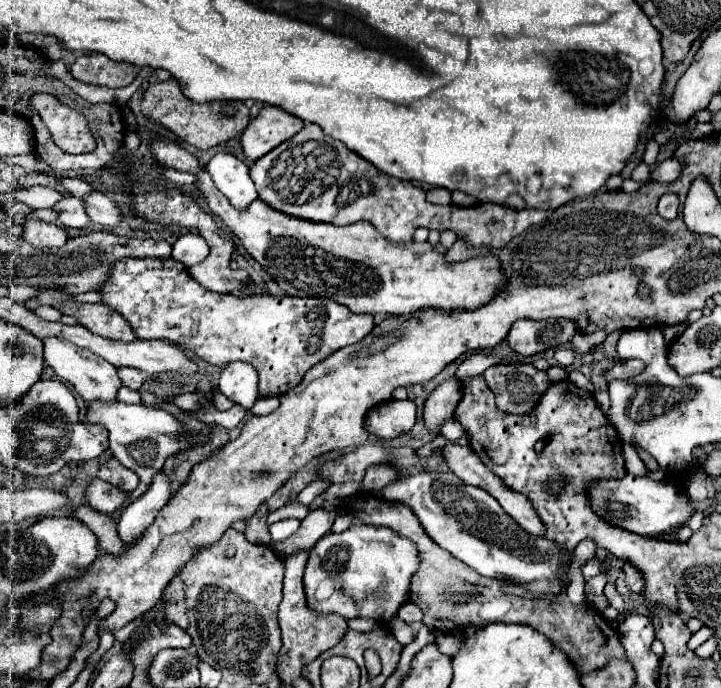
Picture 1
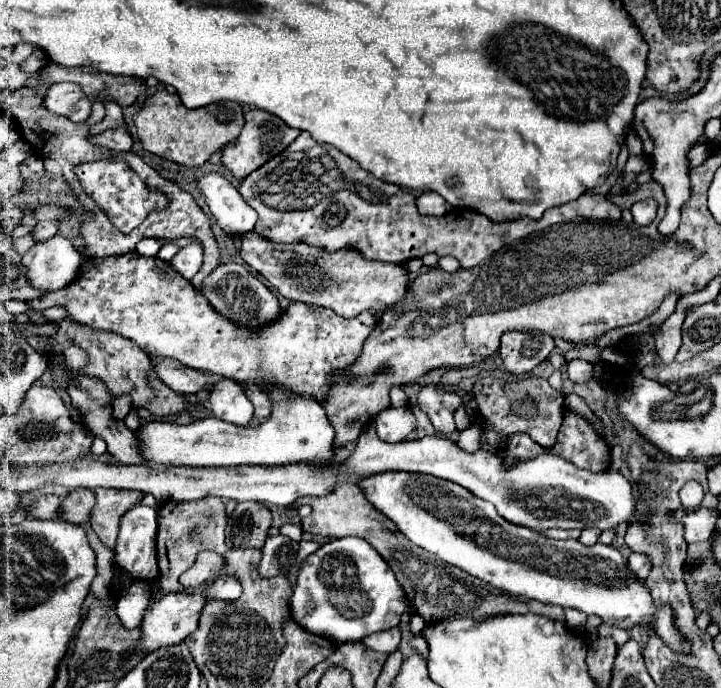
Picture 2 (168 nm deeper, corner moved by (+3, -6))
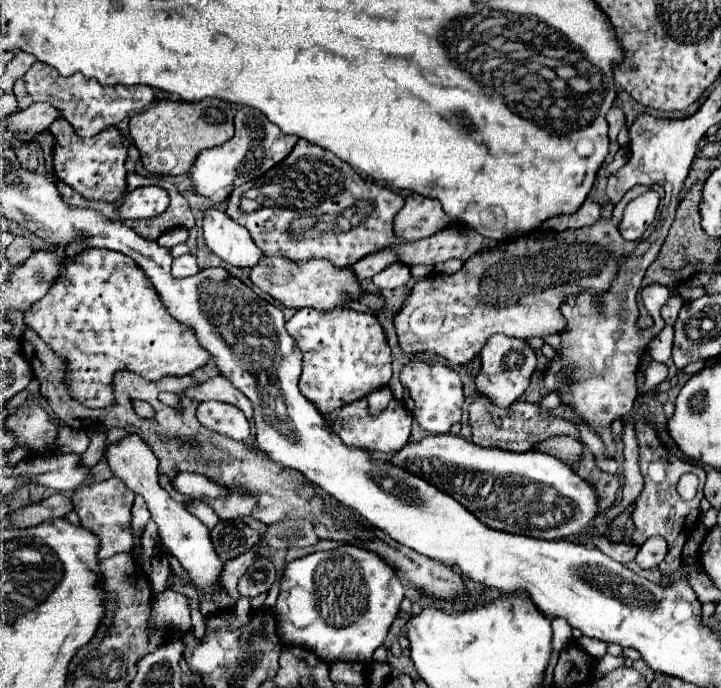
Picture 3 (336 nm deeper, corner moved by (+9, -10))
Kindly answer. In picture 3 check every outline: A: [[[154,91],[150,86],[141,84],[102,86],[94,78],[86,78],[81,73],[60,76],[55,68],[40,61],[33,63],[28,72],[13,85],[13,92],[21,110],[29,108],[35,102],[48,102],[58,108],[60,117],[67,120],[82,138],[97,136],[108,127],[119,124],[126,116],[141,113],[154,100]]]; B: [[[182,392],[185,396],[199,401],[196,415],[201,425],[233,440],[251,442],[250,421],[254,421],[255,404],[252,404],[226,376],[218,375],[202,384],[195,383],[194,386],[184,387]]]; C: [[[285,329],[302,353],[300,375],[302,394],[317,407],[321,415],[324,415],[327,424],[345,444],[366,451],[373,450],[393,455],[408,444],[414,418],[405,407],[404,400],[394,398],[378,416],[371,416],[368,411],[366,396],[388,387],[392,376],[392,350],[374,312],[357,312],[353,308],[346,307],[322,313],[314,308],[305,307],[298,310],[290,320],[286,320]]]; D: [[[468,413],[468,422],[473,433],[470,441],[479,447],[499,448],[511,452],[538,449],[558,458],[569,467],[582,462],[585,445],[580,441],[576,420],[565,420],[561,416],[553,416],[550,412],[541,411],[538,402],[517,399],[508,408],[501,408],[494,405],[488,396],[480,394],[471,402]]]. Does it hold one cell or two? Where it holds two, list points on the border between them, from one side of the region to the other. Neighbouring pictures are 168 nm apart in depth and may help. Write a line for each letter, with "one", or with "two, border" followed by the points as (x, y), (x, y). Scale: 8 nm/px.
A: one
B: two, border (199, 403), (212, 399), (231, 403), (250, 420)
C: two, border (365, 398), (362, 397), (350, 401), (333, 412), (324, 415)
D: two, border (579, 439), (570, 435), (557, 434), (544, 440), (536, 448)

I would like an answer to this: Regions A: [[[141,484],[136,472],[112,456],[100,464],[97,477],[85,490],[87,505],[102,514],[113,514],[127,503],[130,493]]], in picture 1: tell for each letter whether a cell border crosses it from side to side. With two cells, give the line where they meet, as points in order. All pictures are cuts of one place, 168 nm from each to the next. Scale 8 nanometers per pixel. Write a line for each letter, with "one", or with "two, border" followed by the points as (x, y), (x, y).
A: two, border (96, 477), (105, 479), (129, 493)

